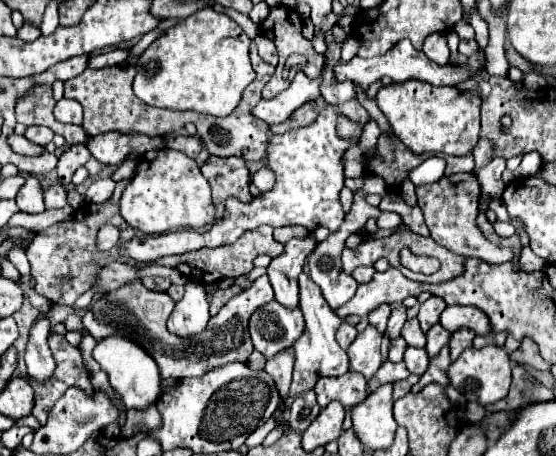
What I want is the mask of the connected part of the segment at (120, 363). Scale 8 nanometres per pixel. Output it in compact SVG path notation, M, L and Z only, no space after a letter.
M106 337L94 347L92 357L108 373L110 385L122 395L122 401L124 401L126 409L132 409L132 407L144 409L160 397L158 365L150 357L150 353L146 353L144 347L140 347L136 341L130 341L128 337Z

